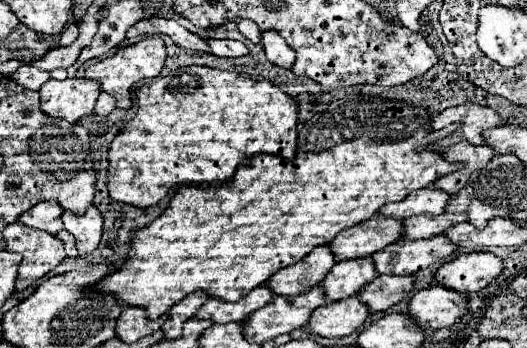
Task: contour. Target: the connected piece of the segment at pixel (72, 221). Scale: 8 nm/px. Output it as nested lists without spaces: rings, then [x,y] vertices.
[[[89,206],[83,216],[75,216],[73,212],[65,210],[61,214],[61,220],[65,224],[65,230],[75,236],[79,256],[87,256],[99,246],[103,234],[103,216],[95,206]]]

